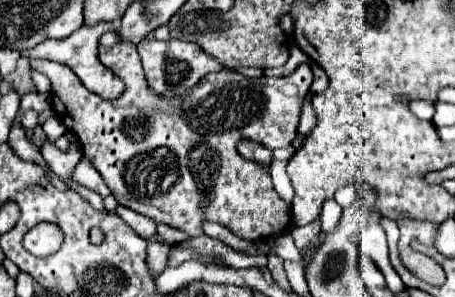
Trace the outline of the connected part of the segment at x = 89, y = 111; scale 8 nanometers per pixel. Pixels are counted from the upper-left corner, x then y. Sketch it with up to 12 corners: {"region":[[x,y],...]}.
{"region":[[134,43],[100,45],[124,81],[88,91],[30,59],[120,205],[198,237],[292,223],[268,167],[313,82],[202,77],[150,91]]}

